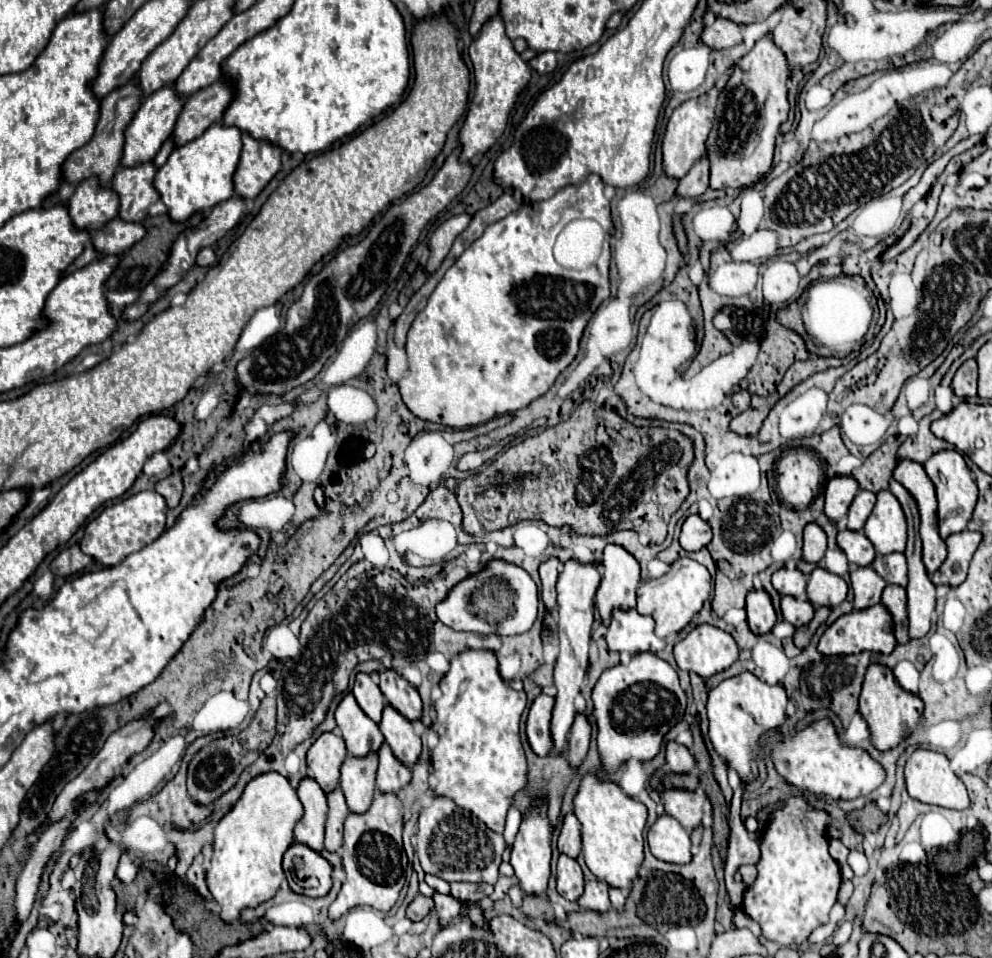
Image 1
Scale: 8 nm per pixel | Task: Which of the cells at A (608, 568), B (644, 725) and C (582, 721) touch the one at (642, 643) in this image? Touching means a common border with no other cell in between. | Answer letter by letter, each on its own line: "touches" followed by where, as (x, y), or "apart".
A: touches (620, 608)
B: touches (641, 652)
C: apart

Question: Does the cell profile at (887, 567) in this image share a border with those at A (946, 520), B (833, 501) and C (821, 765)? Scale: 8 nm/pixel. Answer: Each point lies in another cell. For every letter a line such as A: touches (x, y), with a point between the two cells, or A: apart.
A: apart
B: apart
C: apart

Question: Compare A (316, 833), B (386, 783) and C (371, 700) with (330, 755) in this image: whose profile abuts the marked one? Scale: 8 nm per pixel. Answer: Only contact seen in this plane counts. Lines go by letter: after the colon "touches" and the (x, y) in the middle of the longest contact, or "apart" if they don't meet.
A: touches (318, 783)
B: apart
C: apart

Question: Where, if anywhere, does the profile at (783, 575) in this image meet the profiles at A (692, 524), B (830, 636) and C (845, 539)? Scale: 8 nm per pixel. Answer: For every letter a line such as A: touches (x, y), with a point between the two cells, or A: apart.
A: apart
B: apart
C: apart

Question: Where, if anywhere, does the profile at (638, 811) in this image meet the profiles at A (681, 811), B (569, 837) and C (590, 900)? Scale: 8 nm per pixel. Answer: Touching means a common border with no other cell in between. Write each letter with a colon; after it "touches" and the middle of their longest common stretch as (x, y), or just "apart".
A: apart
B: touches (579, 830)
C: touches (604, 881)

